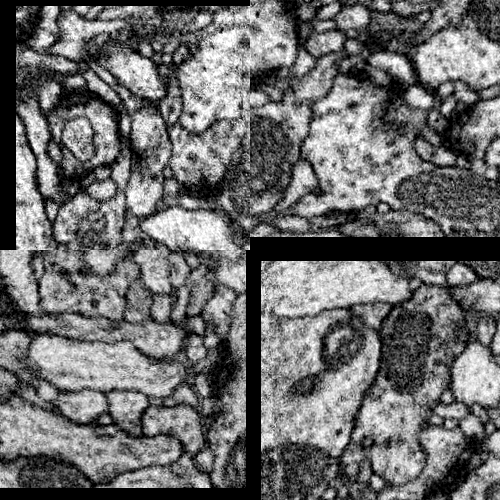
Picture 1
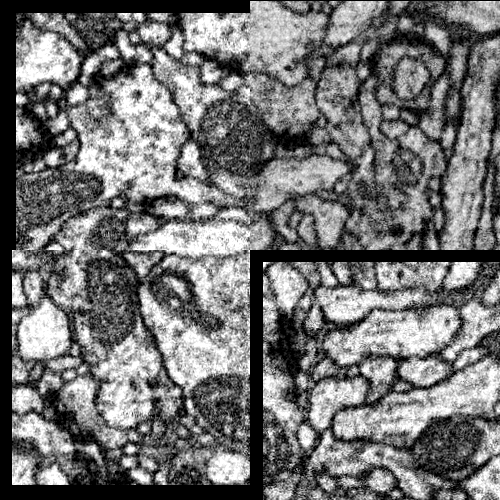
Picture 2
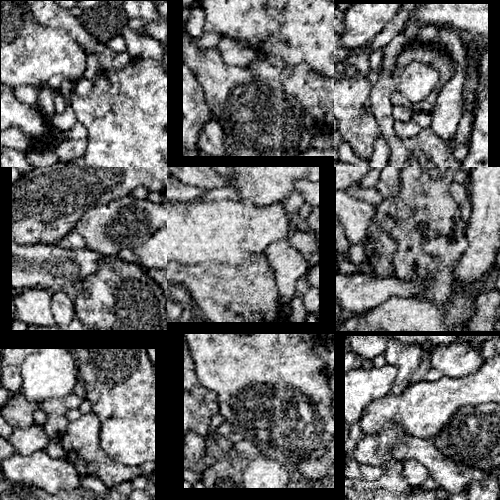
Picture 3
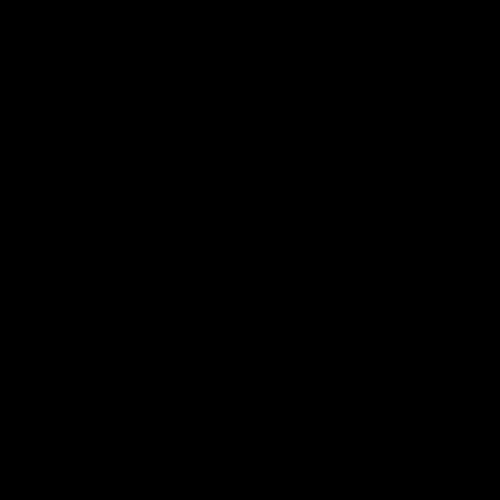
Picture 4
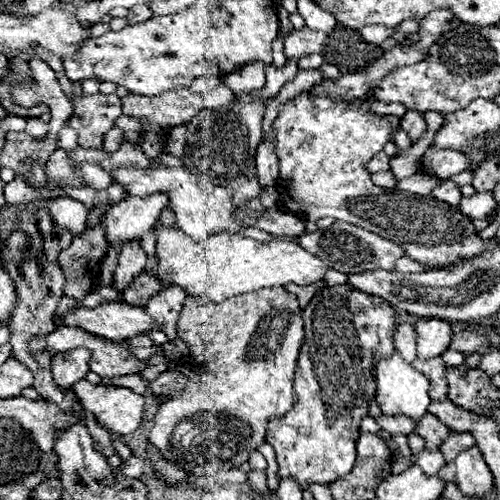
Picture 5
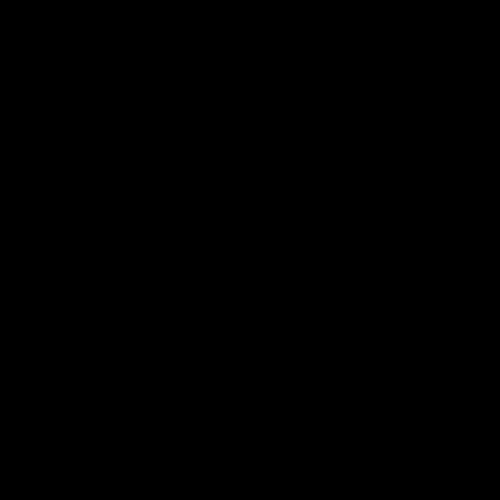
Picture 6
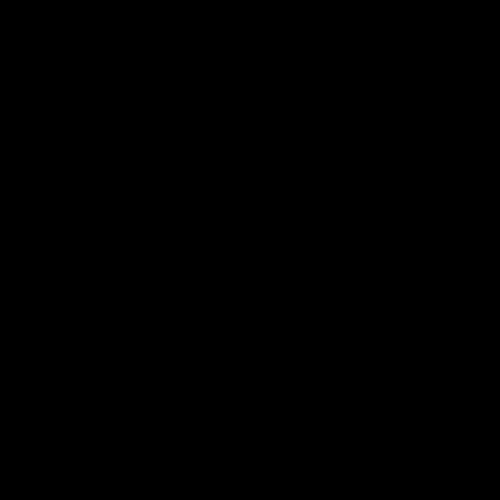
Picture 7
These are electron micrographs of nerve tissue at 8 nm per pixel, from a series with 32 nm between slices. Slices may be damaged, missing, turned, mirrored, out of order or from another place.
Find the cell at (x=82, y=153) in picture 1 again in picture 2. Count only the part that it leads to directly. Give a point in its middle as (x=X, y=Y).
(x=410, y=77)

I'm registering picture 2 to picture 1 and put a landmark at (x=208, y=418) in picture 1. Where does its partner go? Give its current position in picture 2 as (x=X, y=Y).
(x=303, y=394)

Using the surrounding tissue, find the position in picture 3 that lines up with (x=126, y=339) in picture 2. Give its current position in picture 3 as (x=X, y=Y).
(x=130, y=375)

